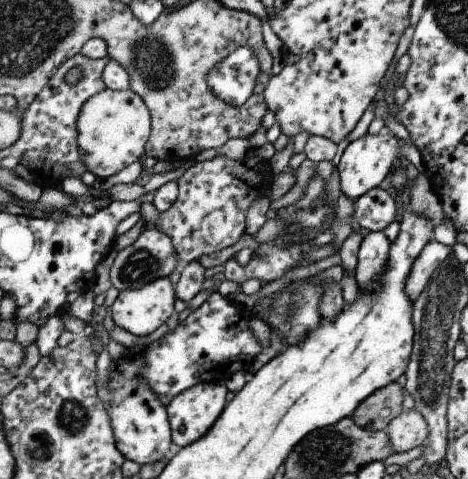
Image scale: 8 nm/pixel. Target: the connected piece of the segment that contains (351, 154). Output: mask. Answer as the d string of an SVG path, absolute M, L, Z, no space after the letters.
M386 125L375 135L368 135L367 133L348 143L337 166L342 195L350 200L357 201L365 193L379 187L379 183L392 173L391 169L393 169L397 158L401 159L403 156L415 165L421 176L425 175L426 169L418 147L411 143L409 138L398 138Z

